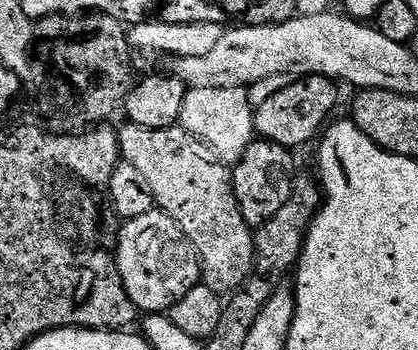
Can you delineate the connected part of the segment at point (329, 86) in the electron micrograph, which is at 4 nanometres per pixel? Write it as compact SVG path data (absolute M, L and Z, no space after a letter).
M308 74L305 78L289 81L286 88L275 92L270 100L255 107L255 133L263 141L279 146L297 148L296 146L306 145L312 137L315 139L325 129L326 123L333 117L332 109L340 102L339 88L341 89L333 79L324 74Z

